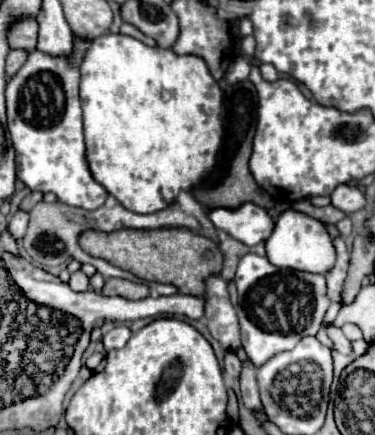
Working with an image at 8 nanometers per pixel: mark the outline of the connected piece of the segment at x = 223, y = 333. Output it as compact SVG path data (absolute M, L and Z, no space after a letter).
M210 275L204 285L204 321L214 339L218 339L228 351L236 351L240 347L240 327L228 297L226 281L220 275Z

